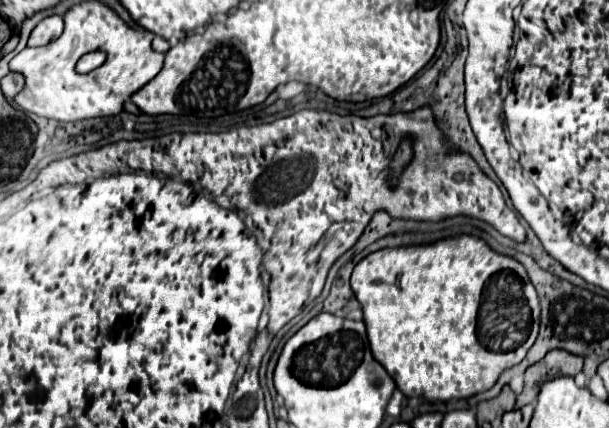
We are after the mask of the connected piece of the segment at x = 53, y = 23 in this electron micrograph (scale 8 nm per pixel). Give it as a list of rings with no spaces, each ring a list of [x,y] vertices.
[[[48,16],[32,30],[28,46],[44,46],[44,44],[52,42],[54,38],[58,38],[62,34],[62,30],[64,30],[62,16]]]

